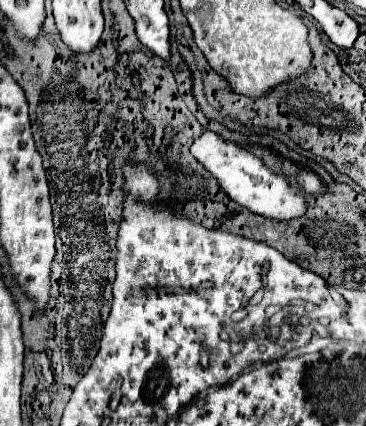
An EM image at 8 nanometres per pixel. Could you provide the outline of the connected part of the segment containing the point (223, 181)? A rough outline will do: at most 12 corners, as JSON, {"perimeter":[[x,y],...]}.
{"perimeter":[[212,131],[190,153],[234,203],[290,221],[308,209],[250,151]]}

